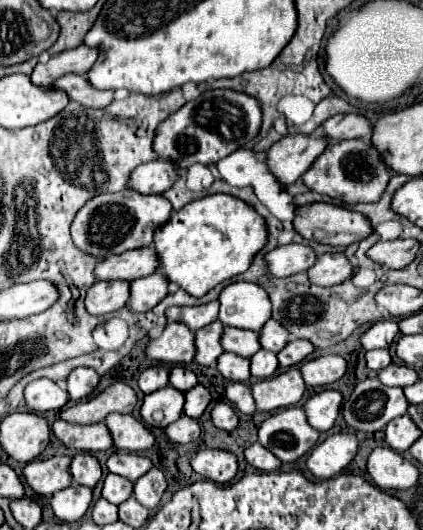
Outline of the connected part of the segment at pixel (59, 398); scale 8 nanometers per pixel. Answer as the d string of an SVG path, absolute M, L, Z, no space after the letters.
M36 379L26 385L24 399L32 413L46 413L60 411L68 401L68 393L50 379Z

